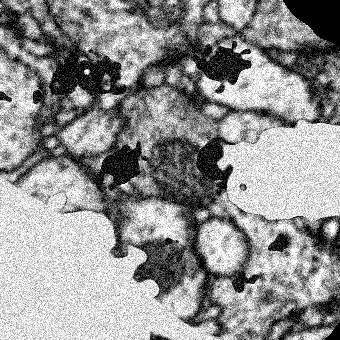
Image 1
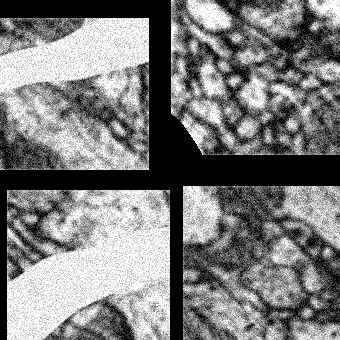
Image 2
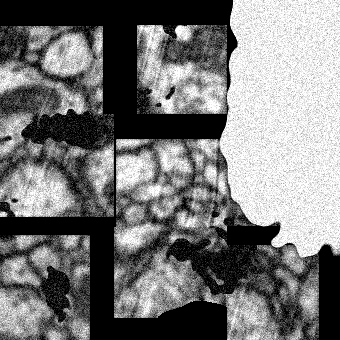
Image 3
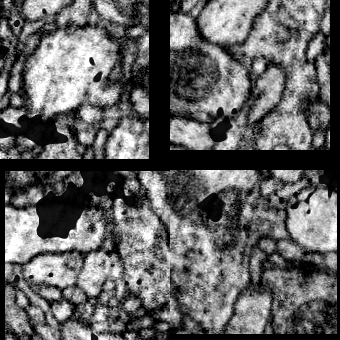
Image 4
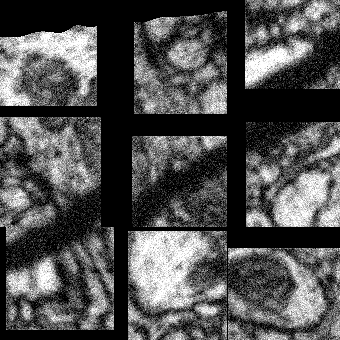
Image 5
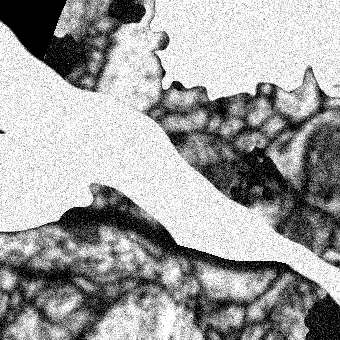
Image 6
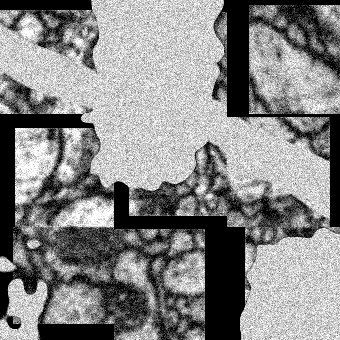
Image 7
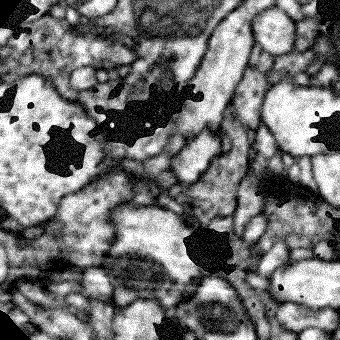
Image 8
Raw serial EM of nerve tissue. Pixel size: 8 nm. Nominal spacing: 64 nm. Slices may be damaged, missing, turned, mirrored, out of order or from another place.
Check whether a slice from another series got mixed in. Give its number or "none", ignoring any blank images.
2

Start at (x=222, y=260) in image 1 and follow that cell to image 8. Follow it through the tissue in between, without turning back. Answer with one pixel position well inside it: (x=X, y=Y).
(x=313, y=285)

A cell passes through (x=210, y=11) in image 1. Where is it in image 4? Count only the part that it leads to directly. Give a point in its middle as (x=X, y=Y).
(x=268, y=185)

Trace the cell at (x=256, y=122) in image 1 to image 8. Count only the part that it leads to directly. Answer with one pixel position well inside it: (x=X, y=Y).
(x=336, y=176)

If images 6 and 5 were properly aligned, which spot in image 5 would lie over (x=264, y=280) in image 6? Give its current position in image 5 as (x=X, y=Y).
(x=182, y=302)

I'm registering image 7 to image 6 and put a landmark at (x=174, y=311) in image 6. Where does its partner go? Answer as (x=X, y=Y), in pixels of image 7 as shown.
(x=35, y=176)

